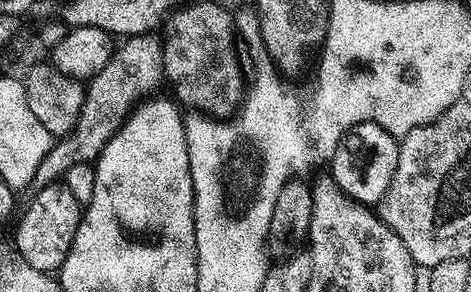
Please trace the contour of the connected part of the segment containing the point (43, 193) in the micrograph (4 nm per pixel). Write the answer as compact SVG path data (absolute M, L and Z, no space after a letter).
M63 182L32 193L31 199L33 201L29 209L22 214L17 224L17 252L22 256L20 259L35 270L53 274L67 258L71 242L75 242L75 230L79 230L83 205Z

